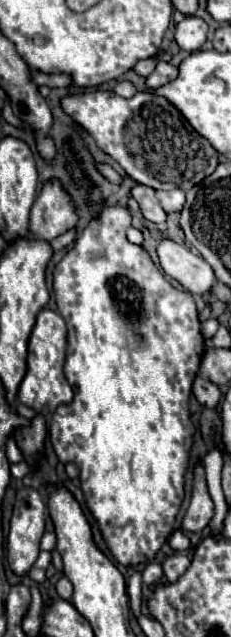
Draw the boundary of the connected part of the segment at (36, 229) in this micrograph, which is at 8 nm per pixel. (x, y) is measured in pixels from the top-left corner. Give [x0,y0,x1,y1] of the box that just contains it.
[30,179,76,241]

